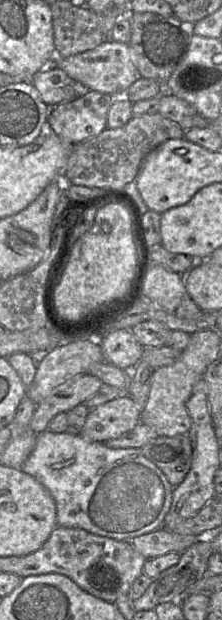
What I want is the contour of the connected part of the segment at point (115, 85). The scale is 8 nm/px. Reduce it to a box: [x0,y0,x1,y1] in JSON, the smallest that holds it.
[55,39,141,97]

